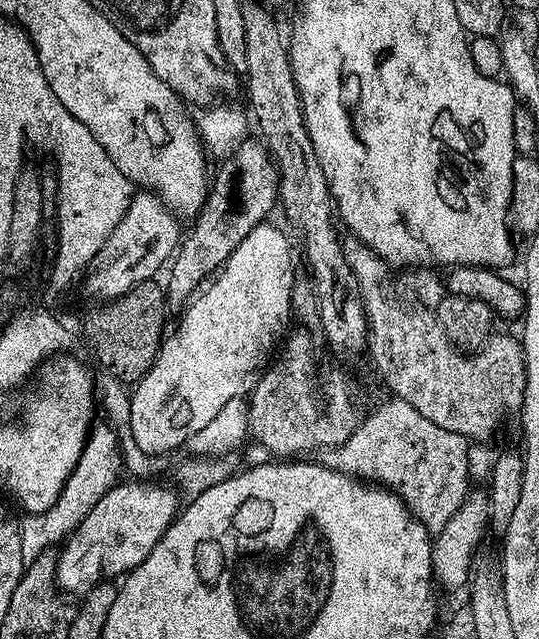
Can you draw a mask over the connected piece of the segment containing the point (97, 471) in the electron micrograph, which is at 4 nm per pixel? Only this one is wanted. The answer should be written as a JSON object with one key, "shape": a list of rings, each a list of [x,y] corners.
{"shape":[[[95,424],[86,437],[86,446],[72,475],[68,475],[68,483],[64,483],[64,491],[60,491],[60,499],[56,499],[56,503],[52,503],[48,511],[32,513],[21,518],[20,551],[23,562],[32,562],[36,555],[61,546],[84,519],[84,515],[88,515],[88,511],[96,507],[98,500],[111,487],[119,484],[123,473],[121,448],[118,446],[116,431],[110,424]]]}

